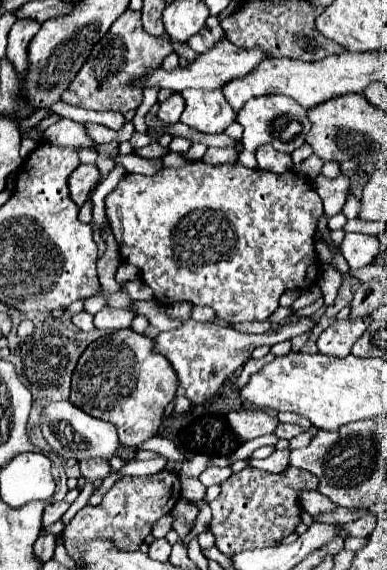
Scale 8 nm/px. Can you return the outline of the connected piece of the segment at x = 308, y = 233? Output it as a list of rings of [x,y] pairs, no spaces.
[[[196,160],[188,168],[162,168],[152,176],[124,174],[124,178],[106,196],[104,202],[106,202],[106,216],[108,216],[112,234],[120,246],[120,258],[140,268],[142,280],[152,288],[154,300],[160,302],[162,306],[170,306],[172,302],[192,302],[194,306],[214,308],[216,314],[220,314],[220,318],[226,322],[244,322],[240,318],[268,320],[276,312],[278,298],[286,290],[308,290],[318,282],[320,266],[318,266],[318,254],[316,254],[316,230],[318,230],[320,218],[324,216],[322,198],[314,190],[312,182],[308,178],[298,176],[294,170],[286,170],[284,174],[268,174],[268,170],[244,168],[240,162],[224,164],[222,168],[216,168],[202,160]]]

